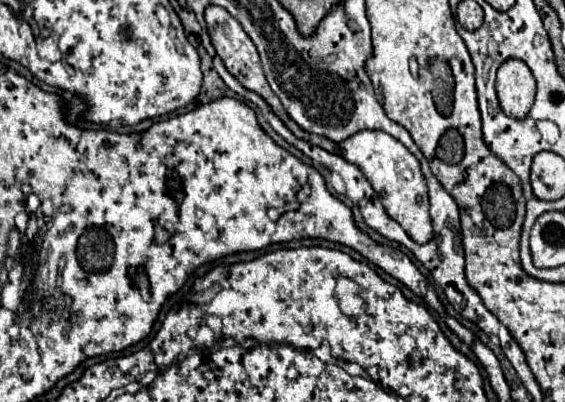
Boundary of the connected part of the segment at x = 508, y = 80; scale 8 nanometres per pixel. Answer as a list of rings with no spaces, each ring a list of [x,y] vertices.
[[[509,59],[499,67],[497,97],[505,115],[527,119],[535,101],[535,79],[523,61]]]

